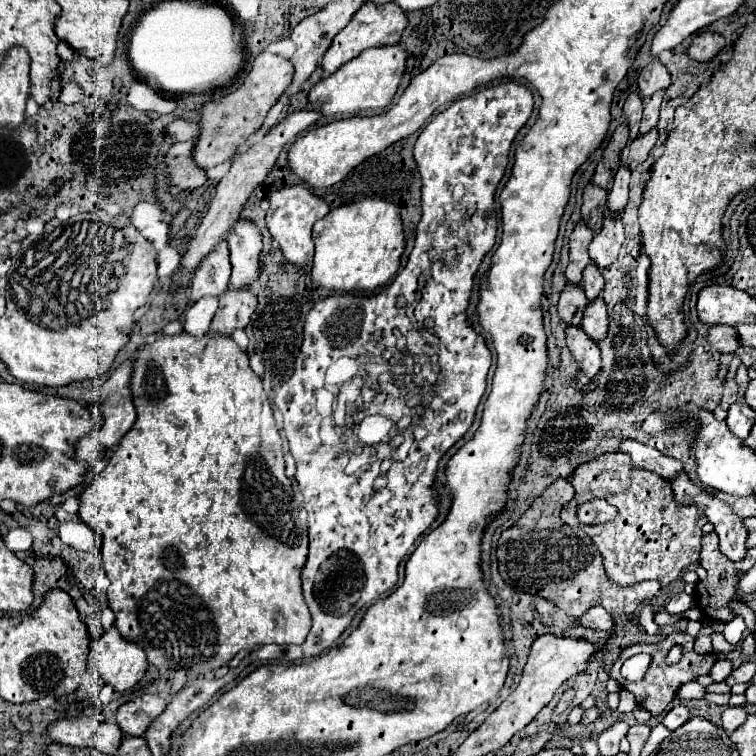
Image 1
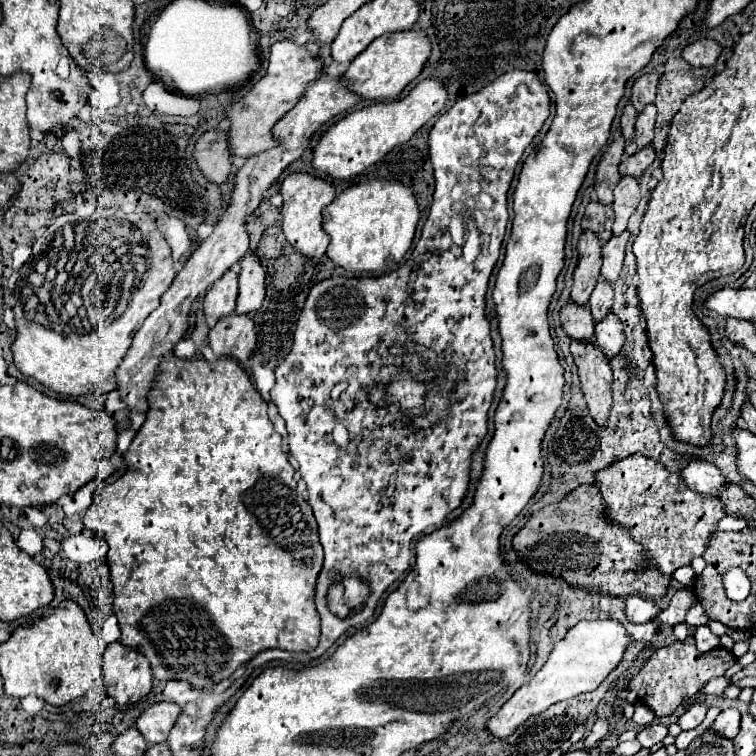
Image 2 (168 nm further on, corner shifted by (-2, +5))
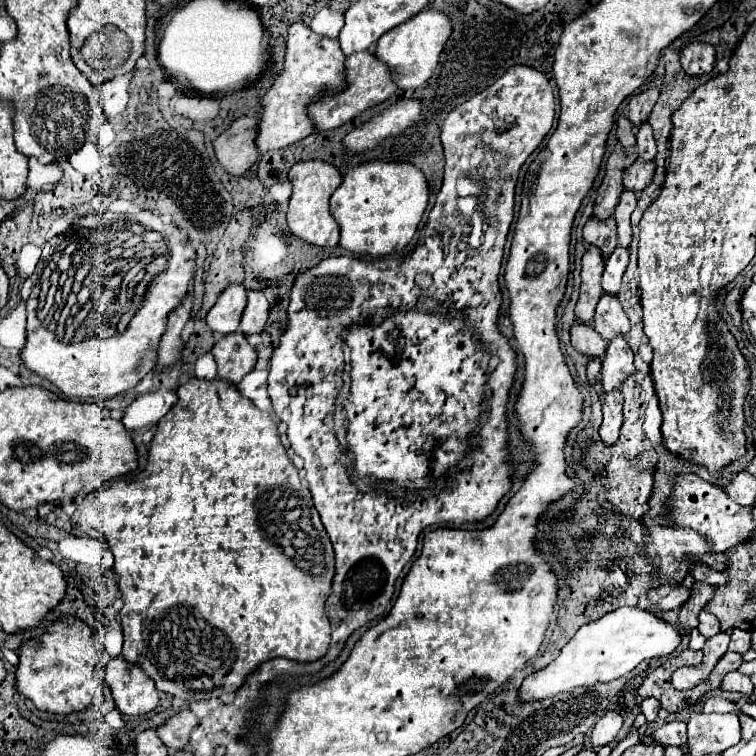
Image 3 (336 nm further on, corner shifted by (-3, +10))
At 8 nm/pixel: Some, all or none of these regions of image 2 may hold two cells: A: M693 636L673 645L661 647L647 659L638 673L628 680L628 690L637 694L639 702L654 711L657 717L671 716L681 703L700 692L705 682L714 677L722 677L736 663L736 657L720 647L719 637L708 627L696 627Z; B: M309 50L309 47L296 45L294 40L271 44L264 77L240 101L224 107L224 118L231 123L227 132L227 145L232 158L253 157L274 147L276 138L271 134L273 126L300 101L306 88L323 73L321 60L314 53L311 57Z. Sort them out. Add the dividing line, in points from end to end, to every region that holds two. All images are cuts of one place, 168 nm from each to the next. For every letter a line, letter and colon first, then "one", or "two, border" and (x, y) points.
A: two, border (692, 636), (693, 643), (700, 652), (707, 652), (719, 646)
B: one

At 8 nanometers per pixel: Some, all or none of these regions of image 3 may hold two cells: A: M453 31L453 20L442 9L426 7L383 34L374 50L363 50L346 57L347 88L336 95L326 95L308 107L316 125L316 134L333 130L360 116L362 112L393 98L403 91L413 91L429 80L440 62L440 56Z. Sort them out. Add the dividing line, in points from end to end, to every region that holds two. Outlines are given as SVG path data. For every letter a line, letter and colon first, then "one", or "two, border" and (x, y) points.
A: two, border (374, 50), (375, 54), (387, 66), (393, 81), (401, 92)

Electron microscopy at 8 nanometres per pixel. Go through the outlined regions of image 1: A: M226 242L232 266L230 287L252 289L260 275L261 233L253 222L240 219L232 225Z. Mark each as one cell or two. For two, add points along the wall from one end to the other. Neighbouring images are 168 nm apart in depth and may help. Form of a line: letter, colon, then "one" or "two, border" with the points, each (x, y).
A: one

